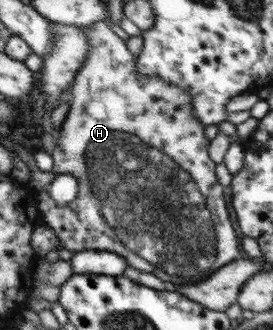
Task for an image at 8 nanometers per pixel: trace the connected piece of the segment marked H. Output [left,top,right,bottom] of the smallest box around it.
[39,22,241,286]

